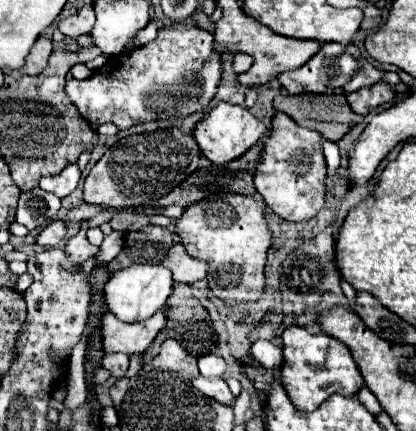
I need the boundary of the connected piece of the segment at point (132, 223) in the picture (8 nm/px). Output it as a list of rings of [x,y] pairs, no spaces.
[[[126,210],[124,214],[120,214],[120,216],[116,216],[112,222],[110,222],[110,226],[114,228],[114,230],[120,230],[120,232],[132,232],[132,230],[140,230],[140,228],[144,228],[146,224],[148,224],[148,216],[136,216],[136,214],[132,214],[132,210]]]

